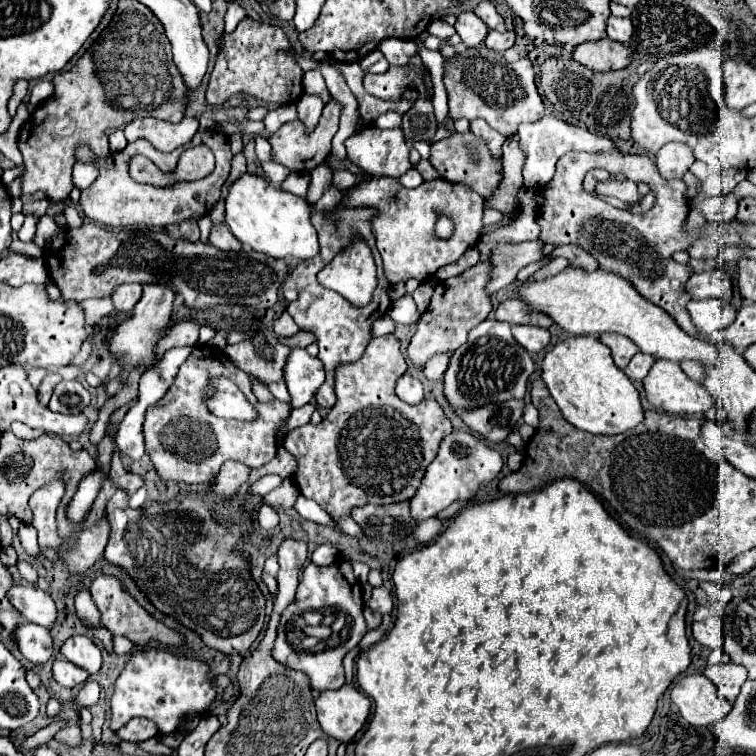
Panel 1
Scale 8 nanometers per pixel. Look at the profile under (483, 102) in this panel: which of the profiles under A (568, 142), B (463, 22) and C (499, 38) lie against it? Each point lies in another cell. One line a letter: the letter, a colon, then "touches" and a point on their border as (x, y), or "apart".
A: touches (530, 121)
B: touches (474, 46)
C: touches (491, 49)

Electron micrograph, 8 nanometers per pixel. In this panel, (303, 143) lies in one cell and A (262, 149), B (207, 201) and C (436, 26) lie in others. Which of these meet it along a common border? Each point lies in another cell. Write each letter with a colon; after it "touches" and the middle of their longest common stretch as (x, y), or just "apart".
A: touches (269, 146)
B: apart
C: apart

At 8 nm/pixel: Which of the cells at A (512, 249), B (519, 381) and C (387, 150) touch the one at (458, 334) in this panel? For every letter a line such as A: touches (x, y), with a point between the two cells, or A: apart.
A: touches (487, 279)
B: touches (467, 336)
C: apart

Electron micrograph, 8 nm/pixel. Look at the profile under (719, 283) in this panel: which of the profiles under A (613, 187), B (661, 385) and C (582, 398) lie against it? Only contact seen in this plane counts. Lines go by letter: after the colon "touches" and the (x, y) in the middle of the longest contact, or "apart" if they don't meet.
A: apart
B: apart
C: apart

